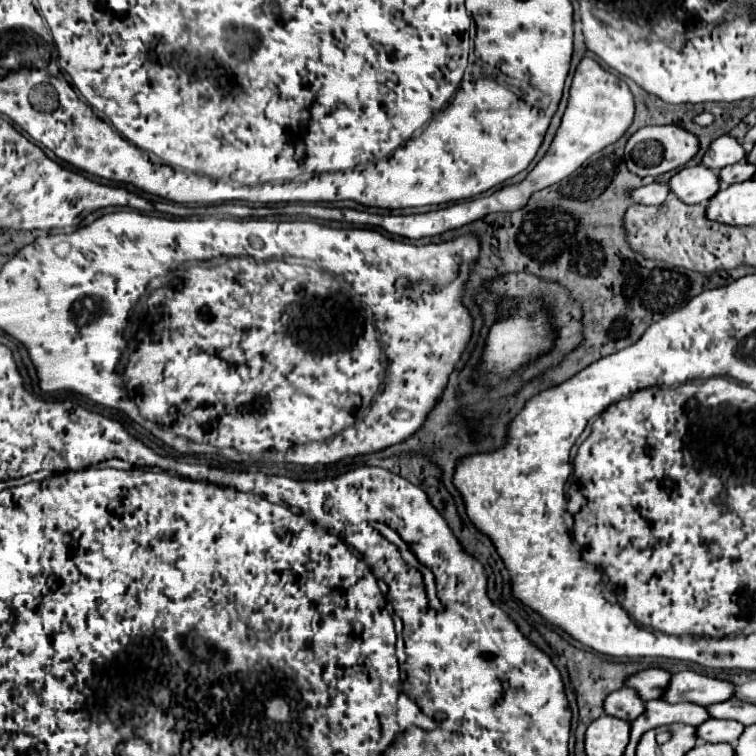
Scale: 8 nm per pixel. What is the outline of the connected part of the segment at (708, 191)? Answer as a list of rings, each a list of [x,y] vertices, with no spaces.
[[[702,165],[678,171],[668,185],[672,193],[676,193],[676,197],[680,197],[684,203],[700,203],[700,205],[706,205],[720,191],[718,173]]]

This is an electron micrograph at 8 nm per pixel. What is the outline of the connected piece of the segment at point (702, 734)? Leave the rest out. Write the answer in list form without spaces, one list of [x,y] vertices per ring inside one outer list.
[[[708,719],[706,723],[698,725],[698,739],[700,741],[706,741],[706,743],[730,743],[730,745],[736,745],[742,731],[744,731],[744,725],[738,723],[738,721],[730,721],[730,719]]]

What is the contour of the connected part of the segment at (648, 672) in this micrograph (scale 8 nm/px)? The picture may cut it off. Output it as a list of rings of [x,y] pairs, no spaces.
[[[644,669],[632,675],[626,681],[626,685],[636,689],[644,701],[650,701],[650,699],[660,699],[666,693],[670,679],[672,679],[672,673],[666,669]]]

